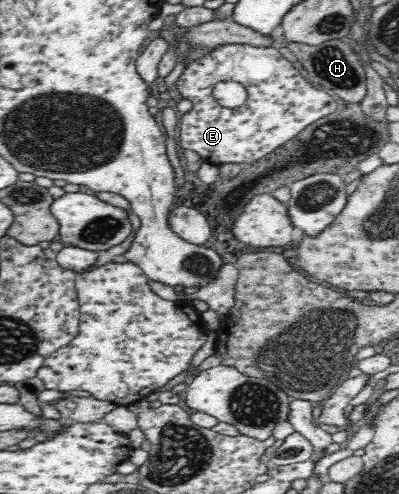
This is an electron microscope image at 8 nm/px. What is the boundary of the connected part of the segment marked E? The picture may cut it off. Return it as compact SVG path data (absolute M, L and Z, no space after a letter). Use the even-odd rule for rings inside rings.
M248 44L218 45L203 58L192 62L184 69L176 82L180 95L192 101L192 109L183 113L178 119L181 129L181 147L196 151L205 161L222 165L238 163L252 165L262 157L272 153L286 142L293 140L308 125L321 120L337 108L336 99L327 90L312 86L310 80L304 78L292 62L280 54L272 46L254 47ZM220 81L241 83L248 92L246 103L234 109L222 107L213 96L214 85Z

